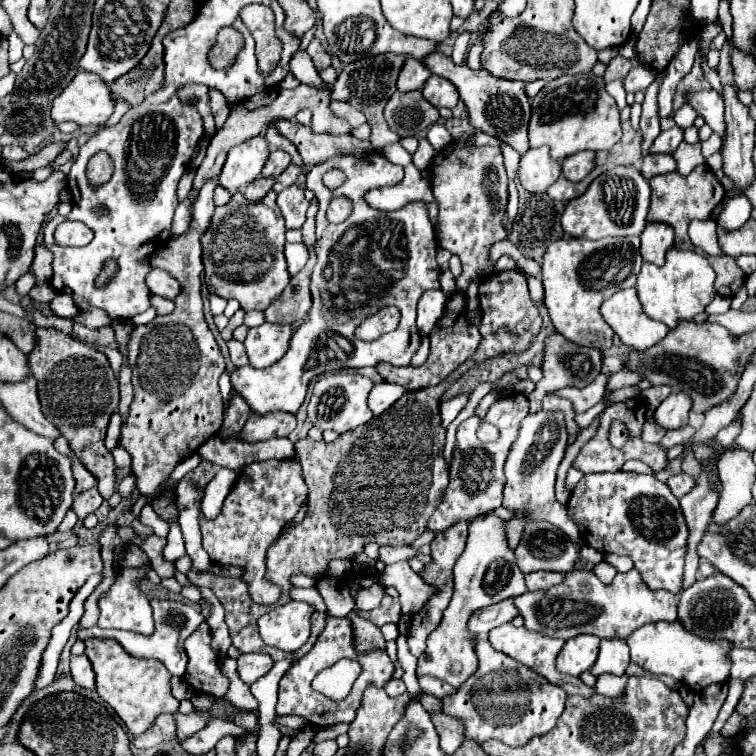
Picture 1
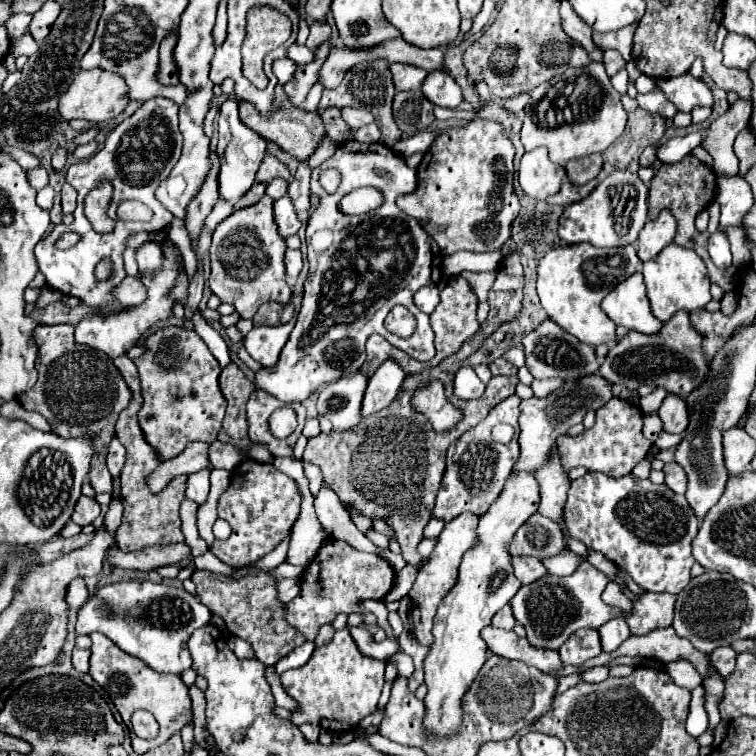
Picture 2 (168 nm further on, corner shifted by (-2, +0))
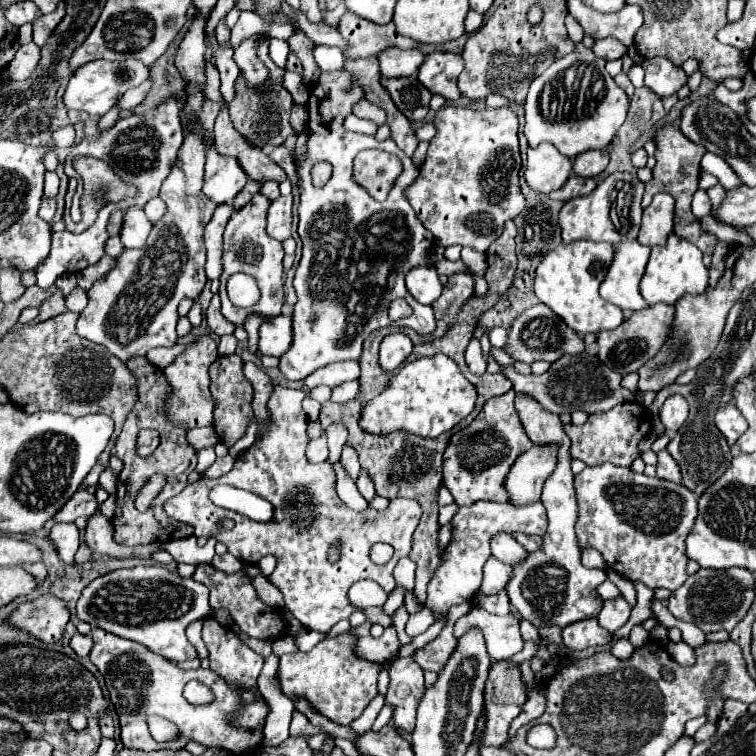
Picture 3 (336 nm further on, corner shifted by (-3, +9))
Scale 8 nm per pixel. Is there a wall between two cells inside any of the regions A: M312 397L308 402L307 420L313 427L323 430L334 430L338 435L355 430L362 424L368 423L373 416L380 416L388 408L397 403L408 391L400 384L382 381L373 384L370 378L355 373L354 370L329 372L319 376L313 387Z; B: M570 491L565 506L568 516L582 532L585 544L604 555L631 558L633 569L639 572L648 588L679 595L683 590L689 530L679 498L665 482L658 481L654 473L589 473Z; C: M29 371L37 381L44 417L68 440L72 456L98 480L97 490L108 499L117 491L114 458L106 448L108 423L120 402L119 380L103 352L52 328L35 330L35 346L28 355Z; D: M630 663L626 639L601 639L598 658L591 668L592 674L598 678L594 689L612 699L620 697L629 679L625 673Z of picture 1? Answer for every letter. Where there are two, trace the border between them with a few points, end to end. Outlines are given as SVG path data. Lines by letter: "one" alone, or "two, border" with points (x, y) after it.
A: two, border (373, 384), (366, 401), (373, 415)
B: one
C: one
D: two, border (624, 674), (616, 675), (604, 672), (597, 677)

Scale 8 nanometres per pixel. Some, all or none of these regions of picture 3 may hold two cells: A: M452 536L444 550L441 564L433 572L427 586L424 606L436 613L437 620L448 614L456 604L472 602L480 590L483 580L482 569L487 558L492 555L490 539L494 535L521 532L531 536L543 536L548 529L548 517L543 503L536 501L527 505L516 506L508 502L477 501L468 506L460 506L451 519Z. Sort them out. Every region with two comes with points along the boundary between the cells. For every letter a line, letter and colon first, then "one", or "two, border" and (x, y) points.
A: one

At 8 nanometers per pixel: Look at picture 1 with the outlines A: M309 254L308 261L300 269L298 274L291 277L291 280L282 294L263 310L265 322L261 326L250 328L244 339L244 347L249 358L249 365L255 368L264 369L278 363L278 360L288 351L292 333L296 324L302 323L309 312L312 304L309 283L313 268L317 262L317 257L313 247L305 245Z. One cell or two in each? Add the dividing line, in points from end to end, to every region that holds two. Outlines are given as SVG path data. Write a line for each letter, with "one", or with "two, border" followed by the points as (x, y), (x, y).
A: two, border (265, 321), (288, 323), (293, 326)

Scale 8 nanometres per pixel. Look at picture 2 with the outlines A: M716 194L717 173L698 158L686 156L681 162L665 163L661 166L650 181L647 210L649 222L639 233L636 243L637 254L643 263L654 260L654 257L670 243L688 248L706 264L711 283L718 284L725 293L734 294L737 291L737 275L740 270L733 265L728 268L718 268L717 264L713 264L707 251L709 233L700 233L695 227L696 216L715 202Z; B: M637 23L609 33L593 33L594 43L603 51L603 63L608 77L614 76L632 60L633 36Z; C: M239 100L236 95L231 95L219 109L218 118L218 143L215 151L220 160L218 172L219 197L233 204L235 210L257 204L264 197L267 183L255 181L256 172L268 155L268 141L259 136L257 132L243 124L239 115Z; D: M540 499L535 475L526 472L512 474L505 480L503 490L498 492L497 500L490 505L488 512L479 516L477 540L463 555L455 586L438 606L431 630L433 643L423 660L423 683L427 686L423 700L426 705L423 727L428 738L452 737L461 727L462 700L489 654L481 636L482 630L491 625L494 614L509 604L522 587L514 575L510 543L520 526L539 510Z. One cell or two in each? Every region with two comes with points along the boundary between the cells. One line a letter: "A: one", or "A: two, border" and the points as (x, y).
A: two, border (649, 220), (656, 217), (664, 209), (667, 210), (676, 222), (674, 242)
B: two, border (602, 50), (615, 49), (626, 63)
C: two, border (255, 181), (245, 193), (234, 204)
D: one

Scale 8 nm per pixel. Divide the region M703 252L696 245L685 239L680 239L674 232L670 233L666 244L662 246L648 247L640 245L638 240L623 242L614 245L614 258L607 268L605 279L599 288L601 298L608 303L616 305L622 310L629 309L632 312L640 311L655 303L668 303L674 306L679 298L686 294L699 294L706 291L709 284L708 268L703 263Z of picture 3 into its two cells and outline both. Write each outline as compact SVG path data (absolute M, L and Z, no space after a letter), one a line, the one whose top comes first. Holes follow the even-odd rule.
M674 232L670 233L666 244L653 246L645 274L641 277L639 291L647 305L668 303L674 306L679 298L686 294L699 294L706 291L709 284L708 268L703 263L703 252L696 245L680 239Z
M638 240L614 245L614 258L599 288L601 298L622 310L635 312L647 308L639 285L649 262L651 248L640 245Z

